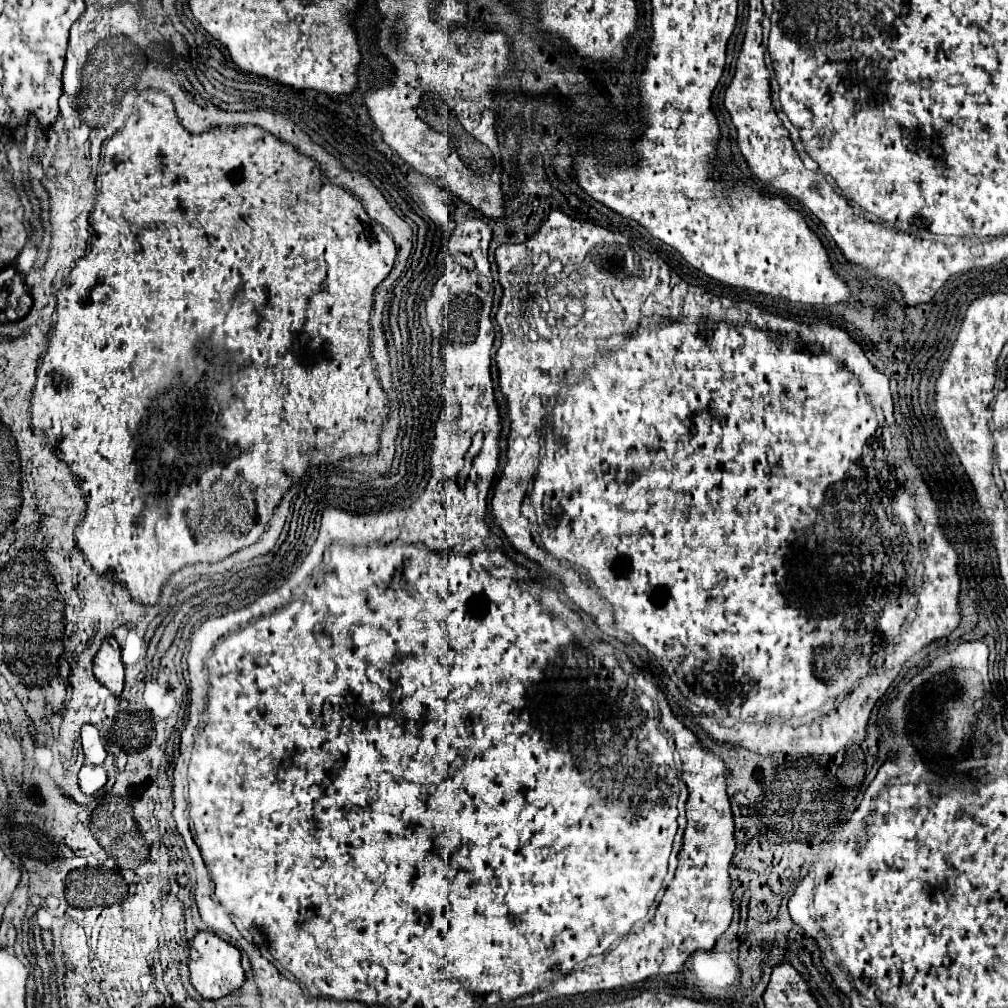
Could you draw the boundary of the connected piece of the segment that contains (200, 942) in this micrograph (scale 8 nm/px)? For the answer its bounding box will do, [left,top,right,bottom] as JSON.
[188,932,244,1000]

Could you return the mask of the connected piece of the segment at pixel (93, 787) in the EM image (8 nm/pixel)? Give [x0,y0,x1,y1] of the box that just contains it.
[78,764,106,794]

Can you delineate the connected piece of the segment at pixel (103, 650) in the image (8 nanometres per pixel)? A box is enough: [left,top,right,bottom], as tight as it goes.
[94,638,124,696]

